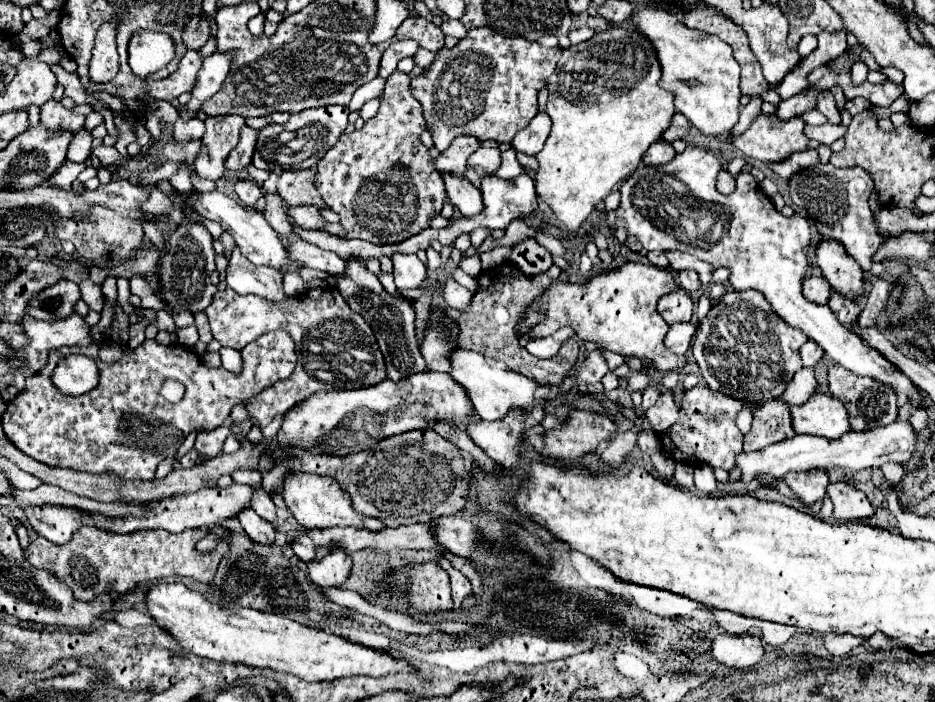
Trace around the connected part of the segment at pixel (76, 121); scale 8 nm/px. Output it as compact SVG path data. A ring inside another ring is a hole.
M48 100L48 102L42 104L40 124L44 124L52 132L60 132L60 130L78 132L82 128L82 124L84 124L84 116L76 114L76 112L72 112L68 108L64 108L56 100Z

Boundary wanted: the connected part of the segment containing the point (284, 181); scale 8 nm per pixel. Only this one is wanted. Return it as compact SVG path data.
M284 170L276 182L276 192L286 206L310 204L316 208L328 208L314 188L316 170Z

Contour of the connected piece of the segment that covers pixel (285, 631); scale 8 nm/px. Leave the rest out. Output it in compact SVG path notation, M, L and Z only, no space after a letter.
M180 582L152 584L146 592L144 604L156 624L168 630L168 634L182 646L182 650L216 662L272 668L294 674L308 682L336 680L344 676L376 678L390 672L414 672L414 668L402 660L394 660L388 654L380 654L342 636L302 626L286 616L268 614L252 608L226 610L220 604L206 600L202 594L188 590Z

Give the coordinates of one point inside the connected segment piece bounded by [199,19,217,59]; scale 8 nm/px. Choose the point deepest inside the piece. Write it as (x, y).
(209, 48)

